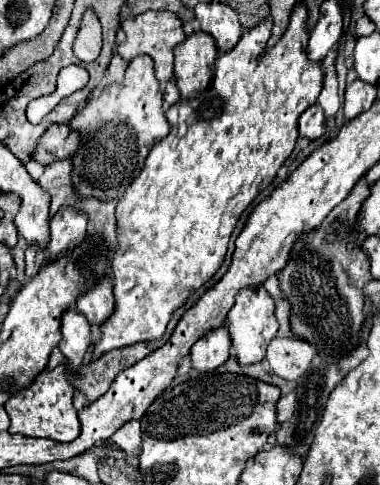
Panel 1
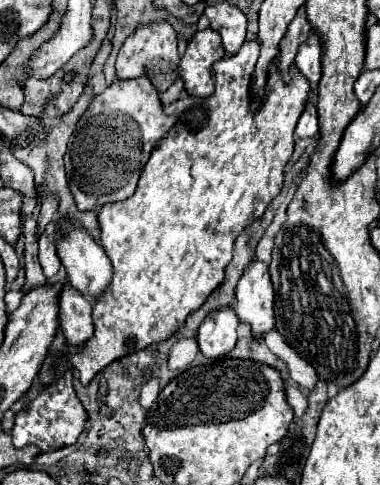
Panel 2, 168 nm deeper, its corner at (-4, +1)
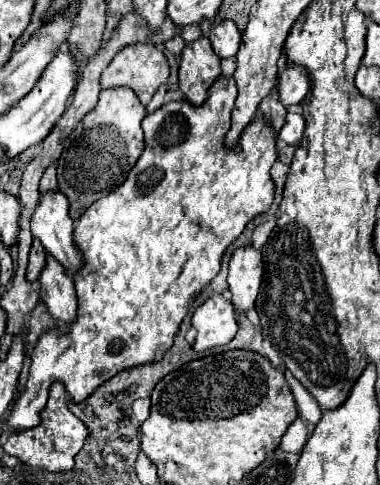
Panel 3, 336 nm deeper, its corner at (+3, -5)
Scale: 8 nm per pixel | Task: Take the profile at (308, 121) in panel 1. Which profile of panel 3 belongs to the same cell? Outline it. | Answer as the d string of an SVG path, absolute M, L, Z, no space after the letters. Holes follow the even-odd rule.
M287 112L285 124L279 130L279 140L285 142L285 144L297 144L301 140L303 132L305 132L305 120L303 120L303 116Z

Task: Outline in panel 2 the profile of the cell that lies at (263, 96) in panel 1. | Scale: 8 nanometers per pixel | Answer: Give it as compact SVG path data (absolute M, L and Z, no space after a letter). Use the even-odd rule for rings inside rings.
M246 42L238 54L214 62L216 90L212 96L180 98L170 104L168 114L174 114L178 122L152 150L136 192L122 202L104 204L100 208L100 240L114 266L114 278L94 306L94 336L78 354L68 356L68 362L80 372L84 386L110 362L172 336L184 324L186 316L198 310L208 294L222 282L236 236L252 224L254 218L262 216L272 198L280 194L284 166L294 152L294 128L310 98L310 82L298 74L296 64L292 64L290 82L286 84L278 68L280 58L276 58L270 64L266 94L258 110L252 110L254 98L250 80L258 54L260 42Z

